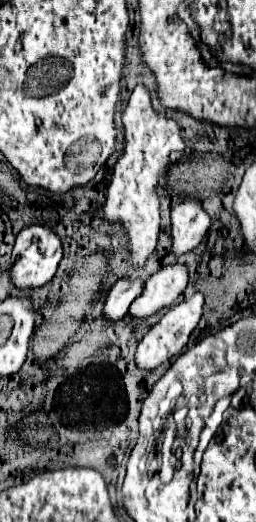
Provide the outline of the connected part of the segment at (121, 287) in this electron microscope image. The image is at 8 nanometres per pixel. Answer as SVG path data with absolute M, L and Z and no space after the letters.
M117 280L107 294L103 316L107 322L117 322L125 318L131 302L141 294L143 282L141 280Z

